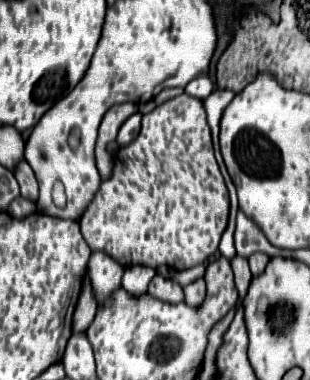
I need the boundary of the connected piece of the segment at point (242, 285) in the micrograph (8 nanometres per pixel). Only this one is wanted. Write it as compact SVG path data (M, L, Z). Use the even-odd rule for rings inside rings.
M234 256L230 260L232 264L232 270L234 270L234 276L236 276L236 288L240 292L240 298L246 296L246 290L250 286L250 280L252 280L252 274L250 274L250 268L248 268L248 260L242 258L242 256Z

